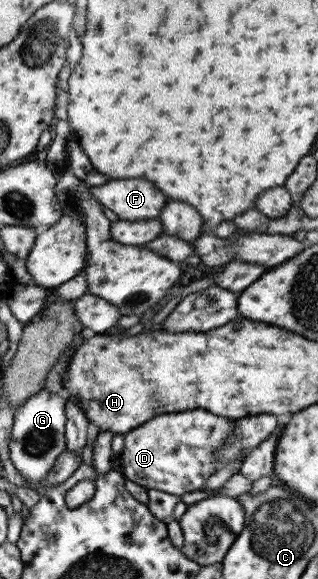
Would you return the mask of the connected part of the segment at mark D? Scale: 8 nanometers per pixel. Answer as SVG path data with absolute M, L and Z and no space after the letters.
M200 408L156 415L124 434L124 448L119 456L121 472L127 480L147 490L157 489L171 495L204 489L218 467L214 451L230 437L235 422Z

